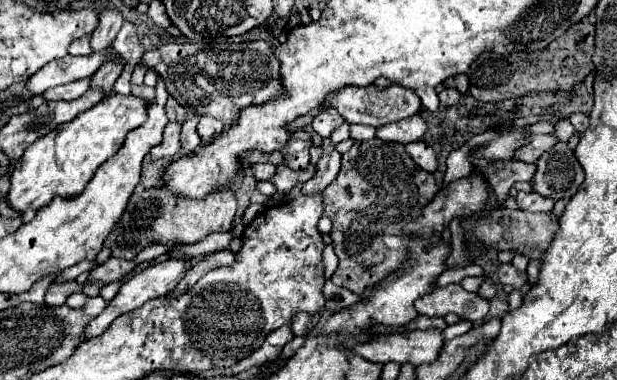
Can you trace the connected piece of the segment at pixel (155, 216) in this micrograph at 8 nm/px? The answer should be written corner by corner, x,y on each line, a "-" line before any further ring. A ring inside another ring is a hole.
153,187
129,199
125,213
121,215
119,223
115,223
111,233
107,235
103,247
111,251
111,257
135,261
137,253
145,249
147,243
161,243
161,245
199,243
211,233
229,231
233,227
235,209
237,209
237,201
229,189
223,189
219,193
215,191
213,195
207,195
201,201
193,201
193,199
173,197
163,187

